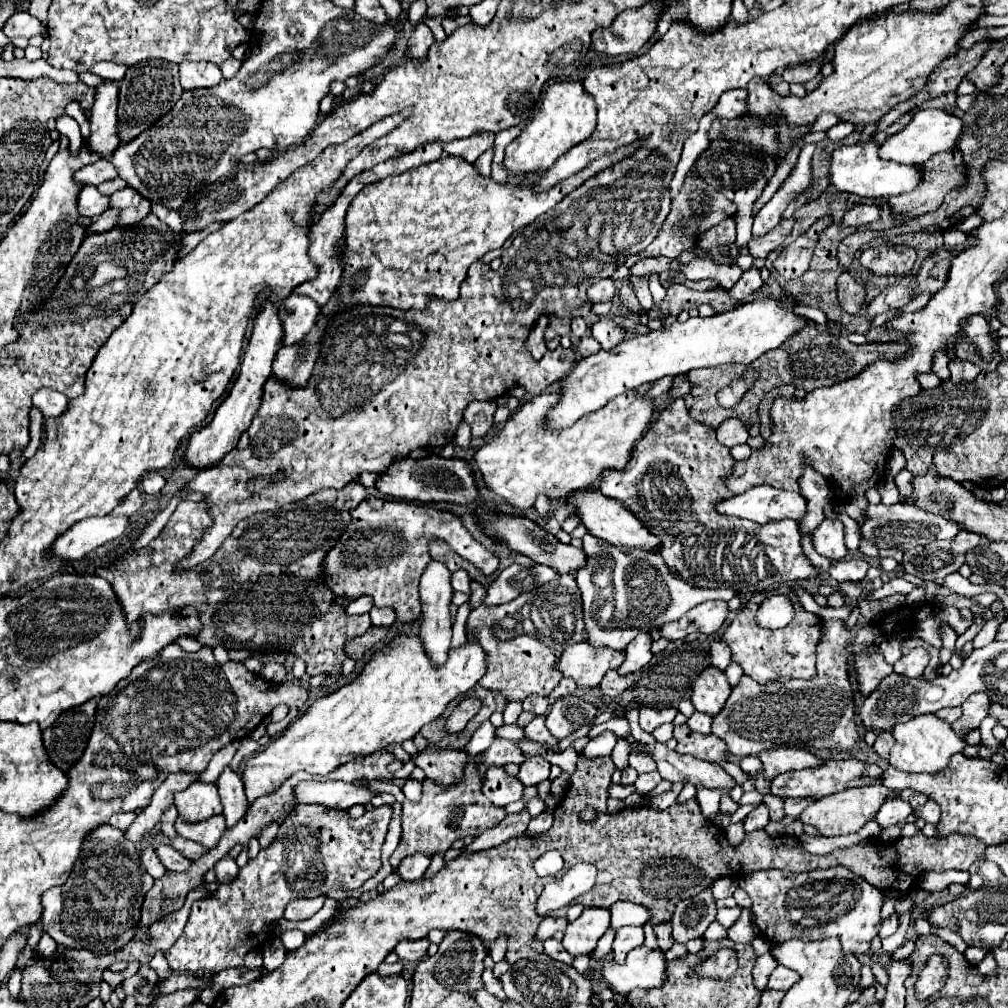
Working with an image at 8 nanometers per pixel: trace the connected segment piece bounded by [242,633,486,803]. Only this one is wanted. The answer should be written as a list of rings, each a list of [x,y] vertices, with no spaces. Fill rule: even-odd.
[[[414,633],[398,635],[388,647],[372,655],[372,659],[364,665],[362,673],[356,679],[332,691],[330,695],[318,697],[308,707],[308,711],[300,719],[296,719],[280,737],[276,737],[264,751],[260,749],[250,759],[246,759],[244,769],[242,769],[242,781],[246,787],[248,801],[252,803],[256,797],[274,793],[280,787],[280,783],[288,779],[290,775],[294,775],[296,771],[306,771],[312,775],[326,775],[342,763],[386,749],[390,743],[402,743],[406,739],[412,739],[420,731],[422,725],[438,719],[450,701],[464,695],[468,689],[472,689],[484,673],[486,673],[486,653],[476,639],[466,639],[464,645],[450,649],[446,663],[434,667],[422,647],[420,635],[414,635]]]

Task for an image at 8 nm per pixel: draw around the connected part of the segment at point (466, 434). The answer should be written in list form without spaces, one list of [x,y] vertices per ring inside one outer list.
[[[462,421],[458,426],[454,441],[457,444],[457,446],[464,449],[468,449],[470,448],[471,439],[472,435],[470,426],[464,423],[464,421]]]

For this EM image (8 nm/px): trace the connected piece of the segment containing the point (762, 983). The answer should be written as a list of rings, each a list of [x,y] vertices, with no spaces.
[[[764,953],[756,959],[756,967],[754,967],[754,981],[758,983],[758,987],[764,991],[766,989],[766,983],[768,983],[768,977],[770,973],[776,969],[776,959],[770,955],[770,953]]]

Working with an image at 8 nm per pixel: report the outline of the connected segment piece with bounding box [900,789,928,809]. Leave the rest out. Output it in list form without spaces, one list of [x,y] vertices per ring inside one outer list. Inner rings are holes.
[[[904,789],[900,797],[902,797],[906,803],[910,803],[914,809],[916,809],[916,807],[920,807],[920,805],[924,805],[924,803],[928,801],[928,797],[926,797],[926,795],[922,795],[922,793],[914,791],[914,789]]]

